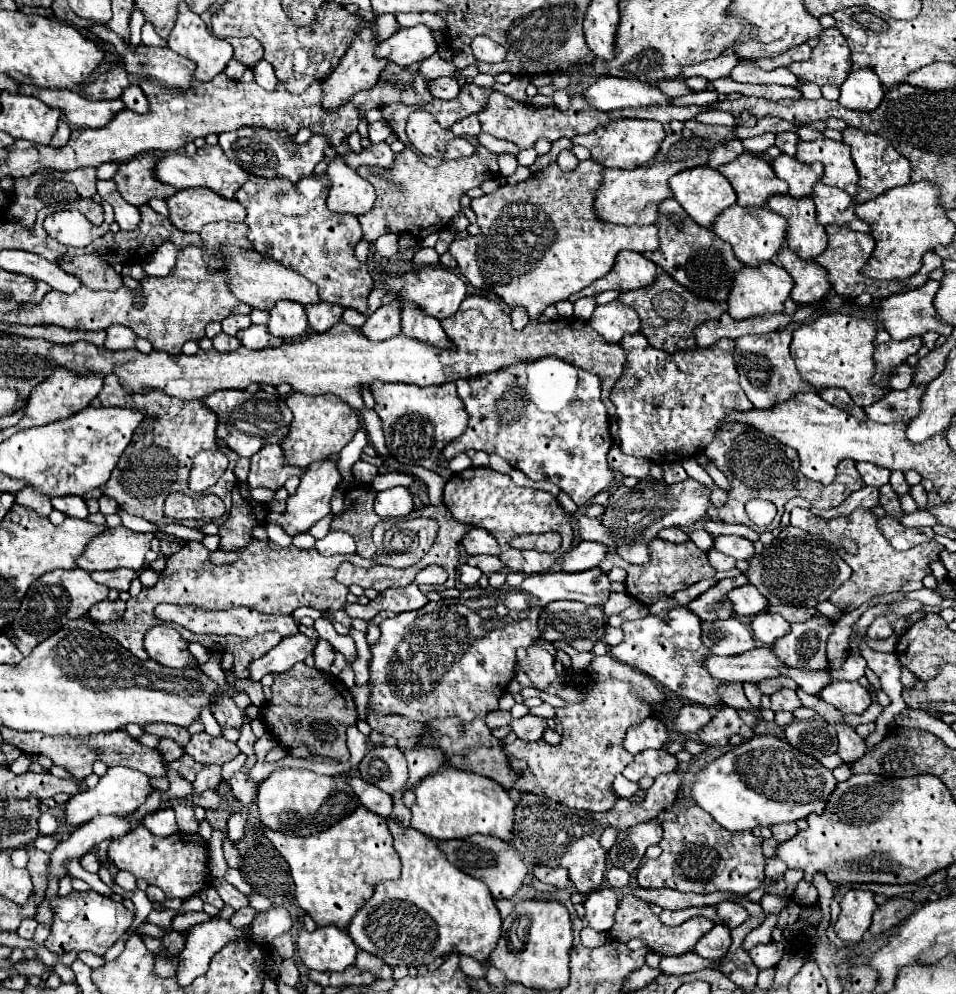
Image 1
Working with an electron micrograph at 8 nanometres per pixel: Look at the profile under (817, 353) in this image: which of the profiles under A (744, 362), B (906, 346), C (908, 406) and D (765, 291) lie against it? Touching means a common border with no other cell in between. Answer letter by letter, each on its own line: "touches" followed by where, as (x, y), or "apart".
A: touches (797, 368)
B: touches (875, 367)
C: touches (879, 400)
D: apart

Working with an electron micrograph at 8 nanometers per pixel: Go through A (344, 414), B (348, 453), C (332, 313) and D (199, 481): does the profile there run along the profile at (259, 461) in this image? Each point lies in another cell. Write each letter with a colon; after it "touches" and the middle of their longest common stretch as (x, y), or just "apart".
A: touches (287, 460)
B: apart
C: apart
D: apart

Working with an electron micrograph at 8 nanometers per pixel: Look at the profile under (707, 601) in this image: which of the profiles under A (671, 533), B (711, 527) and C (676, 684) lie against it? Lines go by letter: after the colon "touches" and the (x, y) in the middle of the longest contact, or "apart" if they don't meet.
A: apart
B: apart
C: touches (694, 613)

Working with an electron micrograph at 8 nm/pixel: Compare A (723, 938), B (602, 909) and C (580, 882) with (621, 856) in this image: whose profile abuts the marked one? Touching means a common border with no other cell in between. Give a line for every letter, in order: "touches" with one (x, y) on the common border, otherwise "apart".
A: apart
B: apart
C: touches (637, 824)

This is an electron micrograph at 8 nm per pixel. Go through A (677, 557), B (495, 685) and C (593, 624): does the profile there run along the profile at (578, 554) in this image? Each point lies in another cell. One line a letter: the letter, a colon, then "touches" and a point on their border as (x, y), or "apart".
A: touches (602, 559)
B: touches (574, 572)
C: apart

